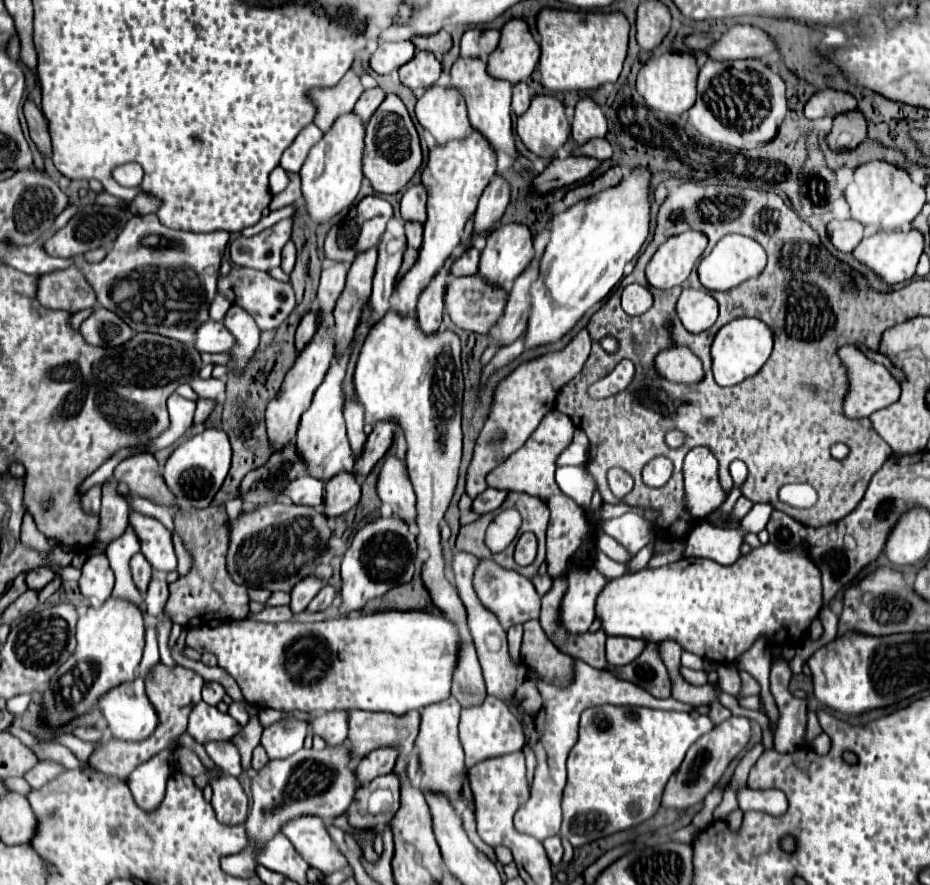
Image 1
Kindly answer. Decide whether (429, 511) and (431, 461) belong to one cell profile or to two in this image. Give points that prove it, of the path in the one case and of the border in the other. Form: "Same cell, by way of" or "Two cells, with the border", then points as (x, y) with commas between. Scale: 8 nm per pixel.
Same cell, by way of (428, 511), (428, 484)

